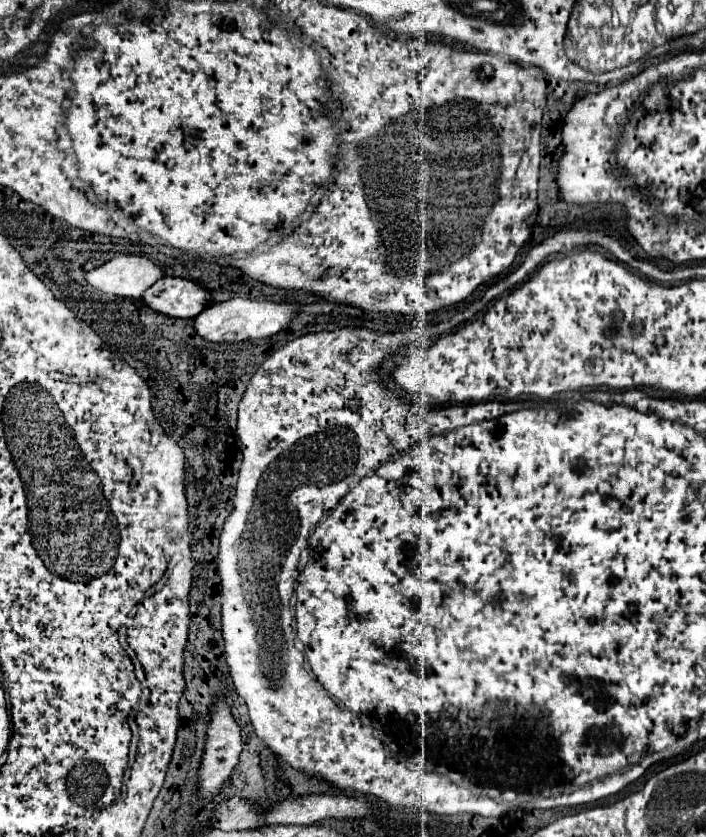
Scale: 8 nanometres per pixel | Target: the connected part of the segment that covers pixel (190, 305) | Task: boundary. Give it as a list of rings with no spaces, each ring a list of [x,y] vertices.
[[[162,277],[140,297],[142,305],[174,319],[194,319],[210,301],[210,291],[190,279]]]

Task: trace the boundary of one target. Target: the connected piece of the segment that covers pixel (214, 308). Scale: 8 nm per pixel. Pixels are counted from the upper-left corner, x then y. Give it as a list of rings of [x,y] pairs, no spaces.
[[[234,297],[224,303],[214,303],[206,307],[194,319],[194,329],[202,339],[210,343],[240,343],[246,339],[262,339],[262,337],[276,335],[282,327],[286,327],[290,319],[296,315],[294,307],[296,307],[294,303],[268,303],[258,299]]]

